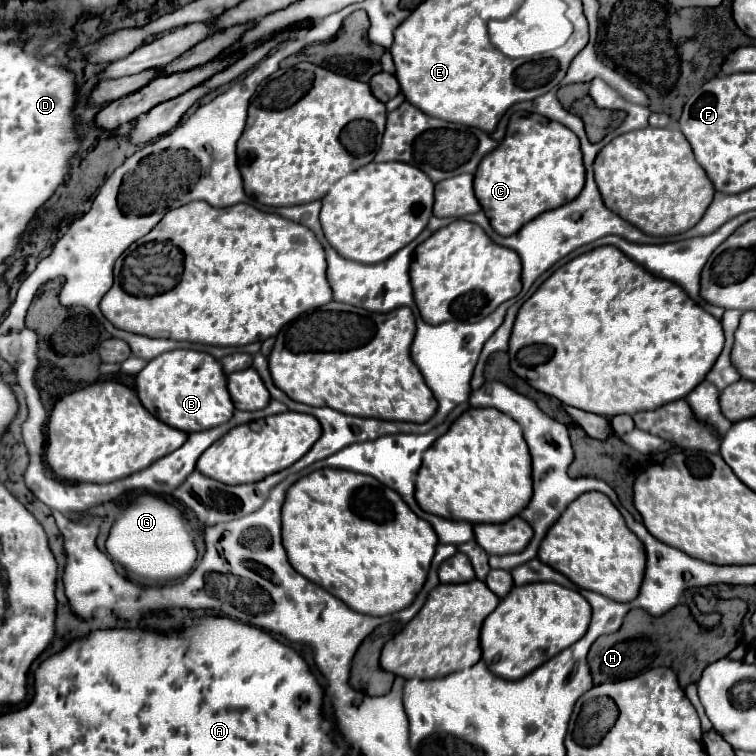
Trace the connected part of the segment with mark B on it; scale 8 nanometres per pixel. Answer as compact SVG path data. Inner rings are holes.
M190 349L168 351L152 359L136 377L136 395L154 417L186 433L218 427L234 413L220 363L208 353Z

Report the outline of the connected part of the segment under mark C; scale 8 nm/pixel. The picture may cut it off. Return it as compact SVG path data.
M514 113L506 137L474 173L474 193L498 235L514 235L540 213L572 201L584 187L584 165L578 137L564 125L538 113Z

